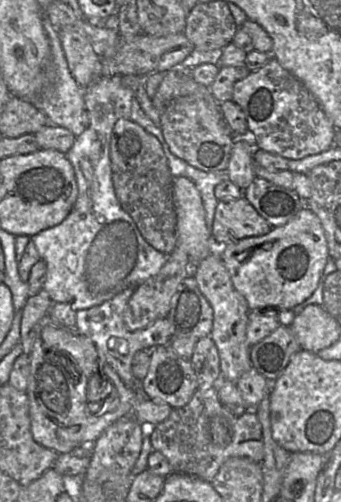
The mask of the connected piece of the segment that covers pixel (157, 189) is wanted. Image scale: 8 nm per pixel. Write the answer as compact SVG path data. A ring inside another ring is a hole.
M118 119L110 142L112 182L122 208L131 216L143 238L154 249L169 255L176 247L177 216L173 175L156 137L131 119Z

